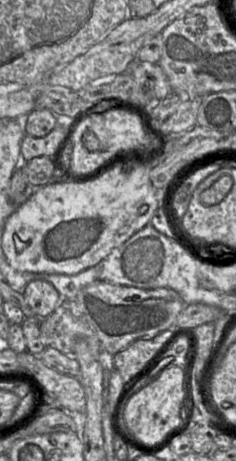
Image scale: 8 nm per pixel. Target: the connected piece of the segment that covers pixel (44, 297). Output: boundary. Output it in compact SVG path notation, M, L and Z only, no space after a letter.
M42 280L28 283L23 296L33 314L39 319L50 316L62 299L52 284Z

